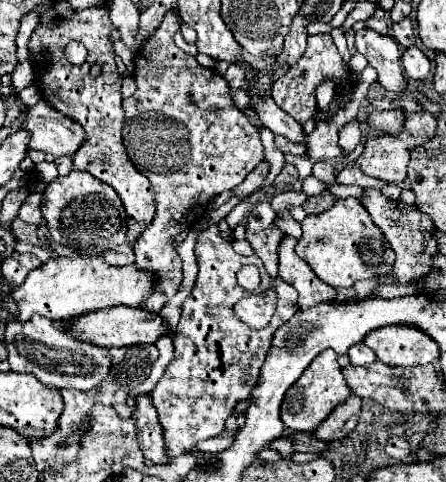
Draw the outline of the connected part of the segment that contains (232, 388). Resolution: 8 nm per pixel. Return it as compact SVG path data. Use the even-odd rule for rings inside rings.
M217 225L201 229L195 243L195 255L199 263L199 277L191 295L183 303L177 337L173 337L175 357L151 391L171 457L179 457L189 451L189 445L197 445L199 441L217 437L225 431L225 421L233 413L235 405L249 399L251 389L257 385L259 369L271 347L273 333L297 313L297 291L281 281L281 277L267 277L263 261L257 255L237 255L231 241L221 237ZM243 265L255 265L261 271L261 285L257 291L245 291L239 287L235 273ZM271 283L275 283L277 289L277 311L265 329L255 331L239 321L233 305L243 297L265 291Z

